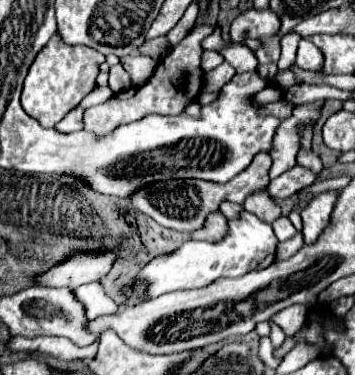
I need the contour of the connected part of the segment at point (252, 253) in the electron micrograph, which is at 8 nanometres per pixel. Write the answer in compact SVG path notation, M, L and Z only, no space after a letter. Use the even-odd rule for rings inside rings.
M242 211L238 219L228 219L228 231L222 241L208 243L208 241L184 241L176 251L162 253L146 263L132 281L132 289L140 291L144 299L156 299L166 291L176 291L184 287L202 287L220 277L242 277L250 271L258 271L268 267L276 257L278 239L272 227L260 221L256 215Z

